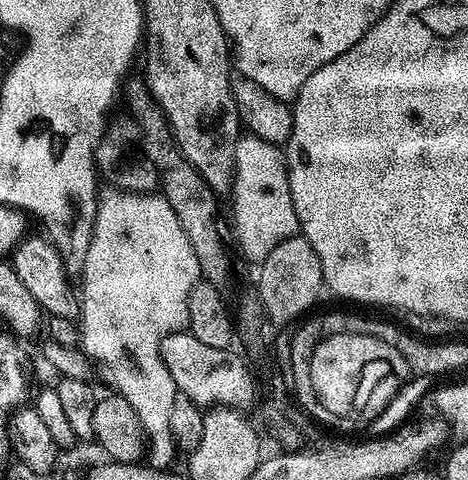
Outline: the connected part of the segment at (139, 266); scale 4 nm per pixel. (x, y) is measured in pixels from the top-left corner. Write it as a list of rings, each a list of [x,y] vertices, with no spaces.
[[[114,191],[115,193],[107,193],[98,198],[95,214],[95,232],[91,234],[91,242],[89,243],[89,255],[87,260],[83,262],[83,271],[81,280],[83,280],[83,289],[81,288],[81,304],[83,306],[83,316],[81,318],[81,348],[90,356],[94,362],[100,366],[102,364],[111,372],[111,377],[115,380],[114,387],[117,393],[129,401],[130,406],[140,415],[140,421],[143,428],[146,429],[146,436],[149,438],[150,448],[155,448],[156,462],[163,463],[166,457],[171,457],[177,453],[175,441],[171,437],[169,429],[169,414],[172,413],[173,401],[177,394],[175,384],[173,383],[173,375],[169,371],[169,367],[163,362],[163,341],[170,333],[177,333],[188,328],[189,319],[189,301],[191,293],[195,290],[195,286],[201,280],[201,270],[197,263],[197,255],[193,255],[193,247],[189,243],[189,239],[185,235],[185,231],[181,227],[181,223],[177,219],[177,215],[173,211],[173,207],[168,203],[166,196],[159,195],[154,197],[154,192],[124,192]]]

